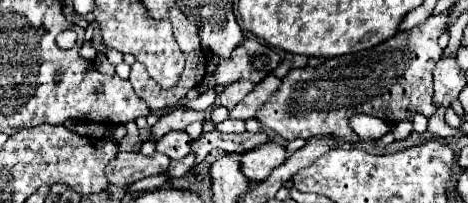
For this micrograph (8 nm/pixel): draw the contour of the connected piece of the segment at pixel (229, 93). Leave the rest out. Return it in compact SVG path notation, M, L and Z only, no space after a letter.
M237 81L237 83L231 83L227 85L221 93L219 93L219 103L231 111L247 93L251 93L253 89L253 83L251 81Z

